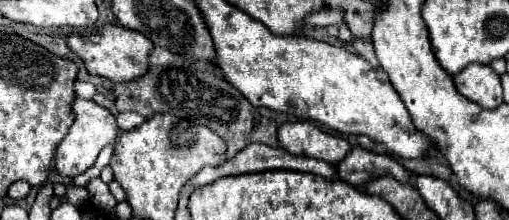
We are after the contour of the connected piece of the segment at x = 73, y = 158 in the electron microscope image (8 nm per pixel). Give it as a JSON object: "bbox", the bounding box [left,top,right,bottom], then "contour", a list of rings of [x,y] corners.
{"bbox":[55,97,117,177],"contour":[[[75,97],[75,101],[71,103],[71,111],[75,115],[75,121],[55,151],[55,165],[61,177],[75,177],[85,173],[95,163],[99,151],[105,145],[115,143],[117,139],[117,121],[105,107],[97,105],[95,101]]]}

